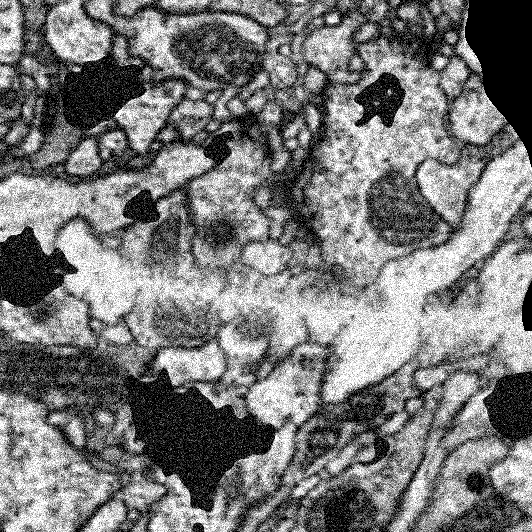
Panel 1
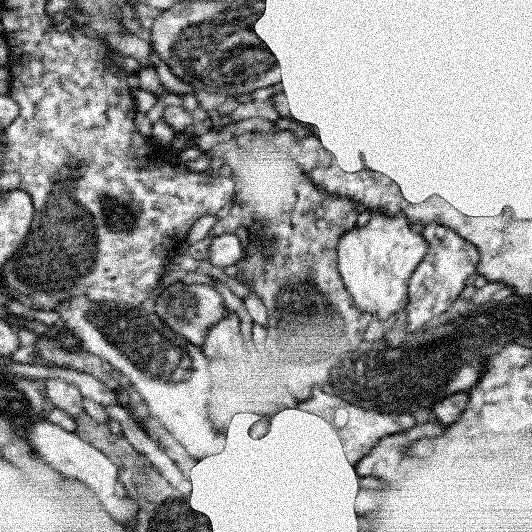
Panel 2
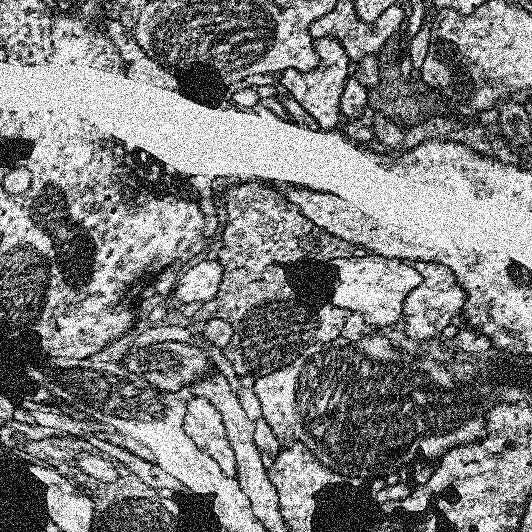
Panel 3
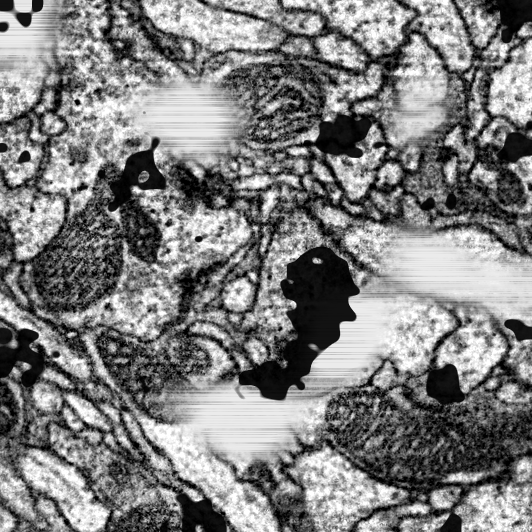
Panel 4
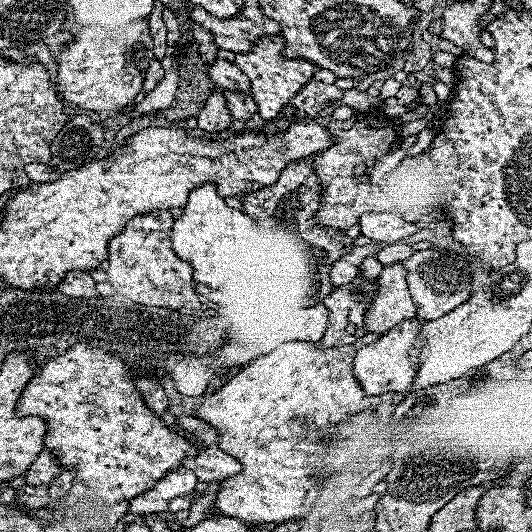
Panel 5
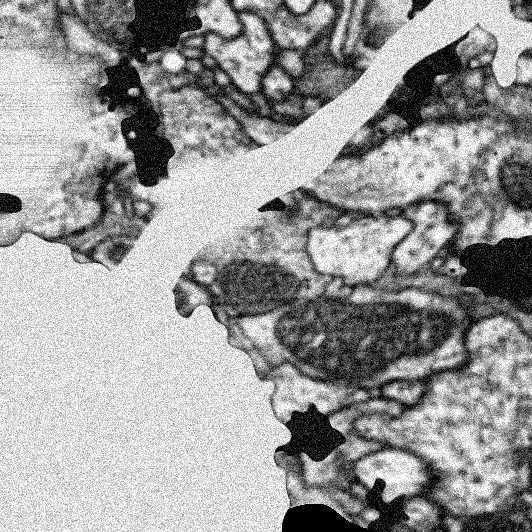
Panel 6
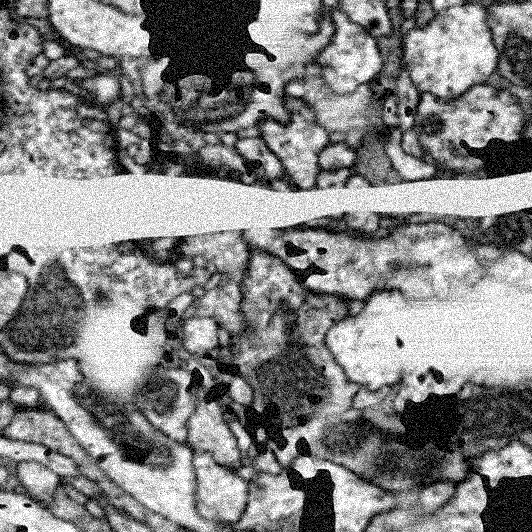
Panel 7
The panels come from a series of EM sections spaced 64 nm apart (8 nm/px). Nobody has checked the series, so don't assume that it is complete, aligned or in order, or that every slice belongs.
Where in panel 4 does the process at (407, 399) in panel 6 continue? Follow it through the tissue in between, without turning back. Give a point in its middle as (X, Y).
(440, 500)

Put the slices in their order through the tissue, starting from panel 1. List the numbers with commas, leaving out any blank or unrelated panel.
1, 5, 7, 2, 4, 3, 6

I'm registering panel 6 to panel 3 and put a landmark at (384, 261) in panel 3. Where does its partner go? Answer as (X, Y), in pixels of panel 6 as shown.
(369, 221)

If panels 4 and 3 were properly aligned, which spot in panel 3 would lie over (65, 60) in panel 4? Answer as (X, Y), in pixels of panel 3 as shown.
(6, 33)

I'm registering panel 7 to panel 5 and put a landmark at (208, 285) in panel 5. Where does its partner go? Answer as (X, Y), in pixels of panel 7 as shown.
(382, 386)

